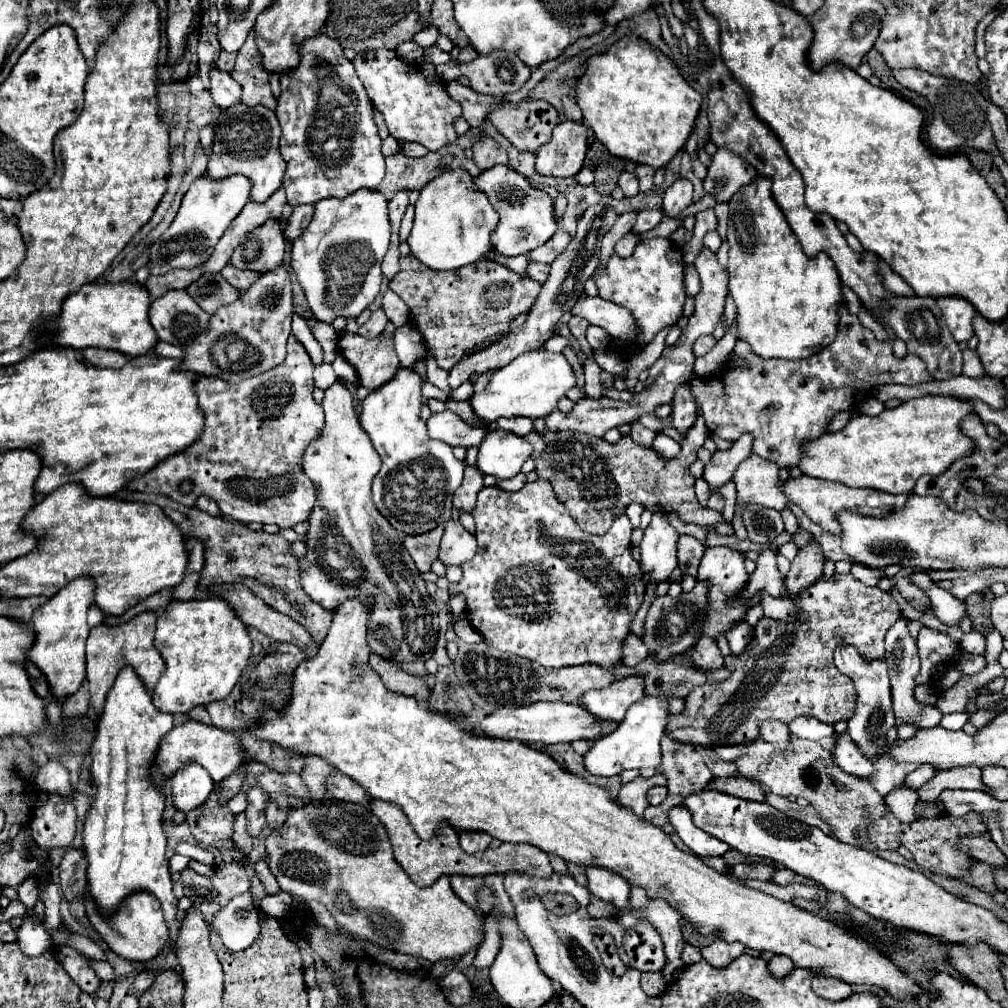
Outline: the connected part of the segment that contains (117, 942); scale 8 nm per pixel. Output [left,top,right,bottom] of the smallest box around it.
[85,892,169,962]

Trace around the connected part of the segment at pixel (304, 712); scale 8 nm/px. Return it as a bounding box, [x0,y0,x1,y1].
[247,596,921,1000]

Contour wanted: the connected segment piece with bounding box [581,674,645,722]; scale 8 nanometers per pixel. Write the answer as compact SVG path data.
M635 674L635 676L623 678L621 682L613 682L601 690L587 690L583 696L581 696L581 702L593 716L601 720L621 722L627 708L633 702L639 702L641 698L645 698L645 684L641 676Z

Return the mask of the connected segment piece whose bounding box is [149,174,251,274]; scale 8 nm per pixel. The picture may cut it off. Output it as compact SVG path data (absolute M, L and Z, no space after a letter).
M207 174L195 178L189 192L181 200L181 208L175 220L161 236L159 244L151 246L149 258L151 274L165 274L173 268L195 268L203 264L213 254L217 240L225 234L233 218L243 210L243 206L249 200L251 200L251 182L241 174L223 178L221 182L209 178Z

